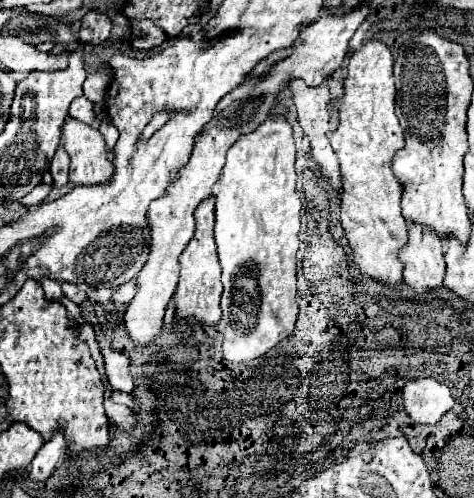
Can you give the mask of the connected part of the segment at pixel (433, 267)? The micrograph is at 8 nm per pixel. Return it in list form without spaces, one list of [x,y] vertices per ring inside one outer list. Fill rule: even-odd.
[[[409,224],[409,242],[399,252],[405,264],[403,278],[417,292],[433,292],[443,288],[445,260],[443,260],[443,240],[435,238],[427,226]]]

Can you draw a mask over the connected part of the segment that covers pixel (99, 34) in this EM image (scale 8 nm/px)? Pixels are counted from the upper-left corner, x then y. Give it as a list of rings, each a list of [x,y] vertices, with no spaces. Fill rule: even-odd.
[[[87,12],[81,18],[81,30],[79,30],[79,42],[81,44],[103,44],[109,40],[111,34],[111,20],[105,14],[97,14],[97,12]]]

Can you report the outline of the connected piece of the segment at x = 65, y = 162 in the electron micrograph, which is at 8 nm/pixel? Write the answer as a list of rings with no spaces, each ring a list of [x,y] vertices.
[[[59,146],[57,148],[57,152],[55,152],[55,156],[53,156],[53,162],[51,162],[51,166],[49,166],[49,172],[51,172],[51,176],[53,176],[53,188],[61,188],[61,186],[65,186],[65,184],[69,184],[69,154],[65,152],[65,148],[63,146]]]

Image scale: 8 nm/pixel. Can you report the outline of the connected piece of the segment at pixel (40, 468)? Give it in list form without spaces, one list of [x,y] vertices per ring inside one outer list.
[[[55,432],[53,438],[49,442],[43,444],[43,448],[37,452],[37,456],[31,462],[29,468],[29,478],[33,482],[45,482],[65,460],[67,456],[67,446],[65,446],[65,438],[61,432]]]

